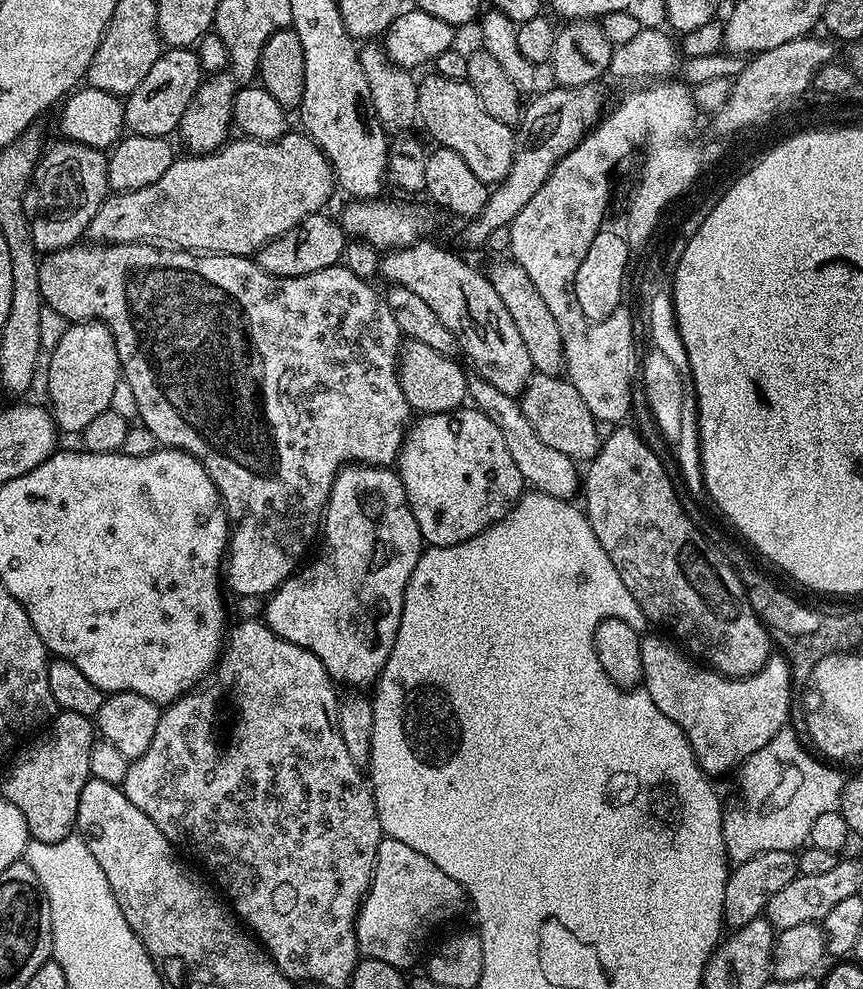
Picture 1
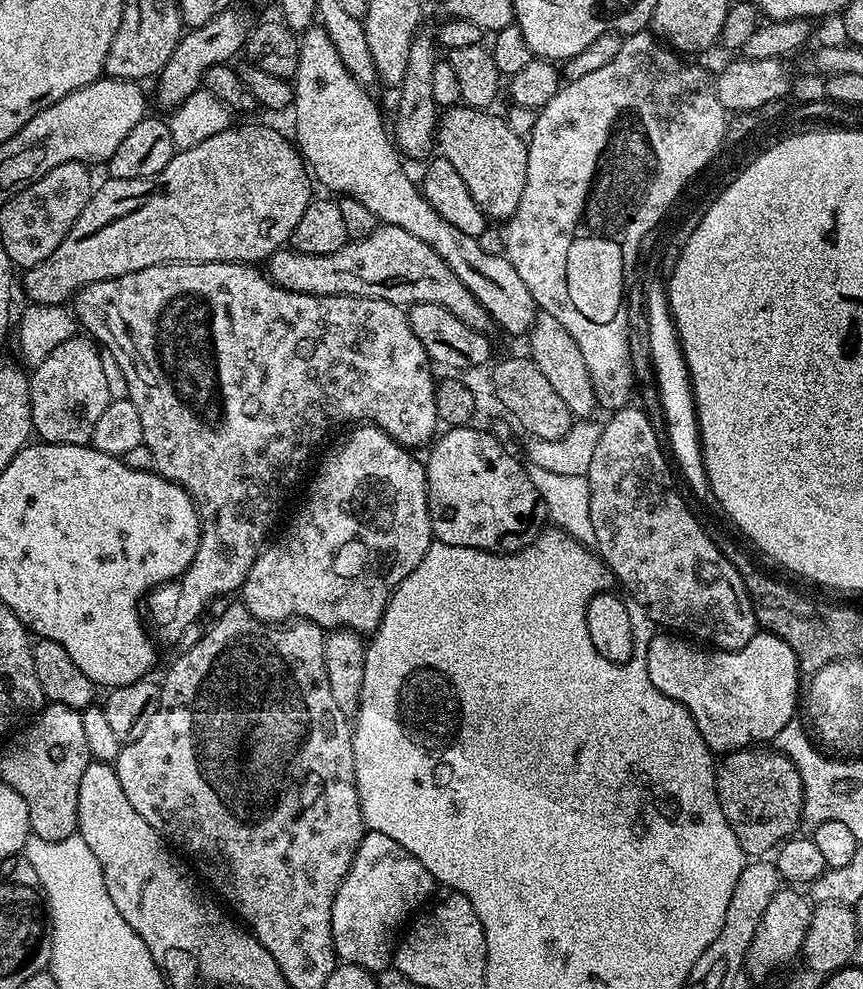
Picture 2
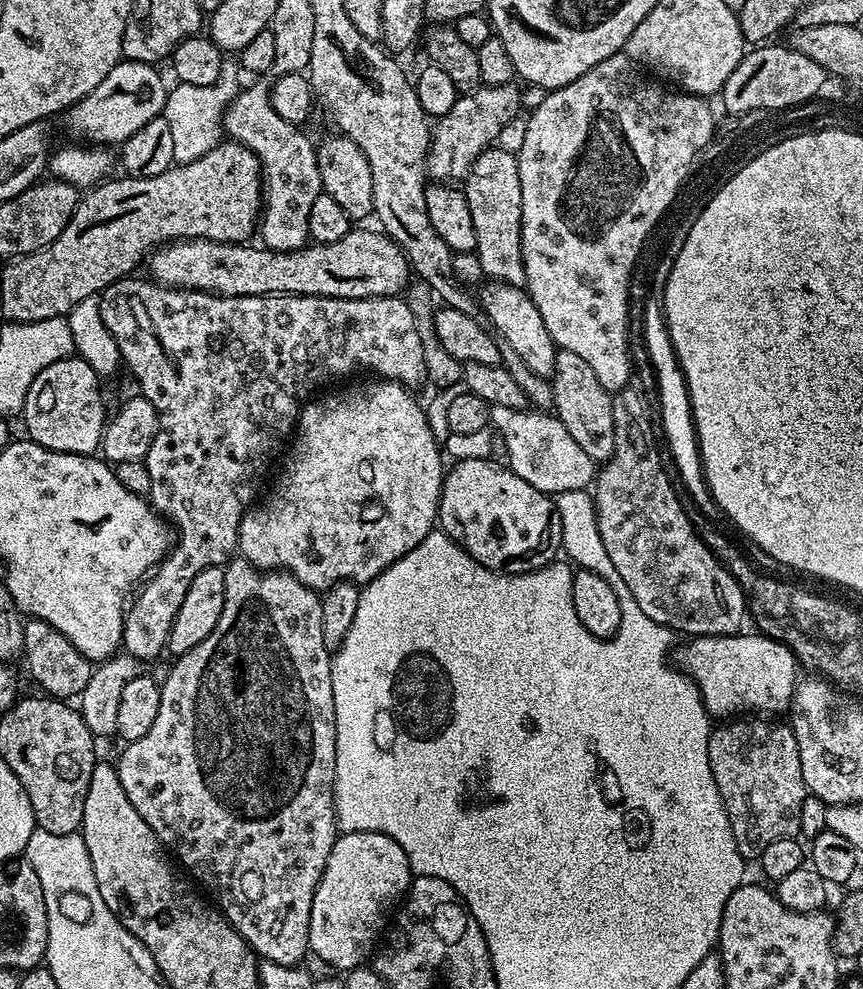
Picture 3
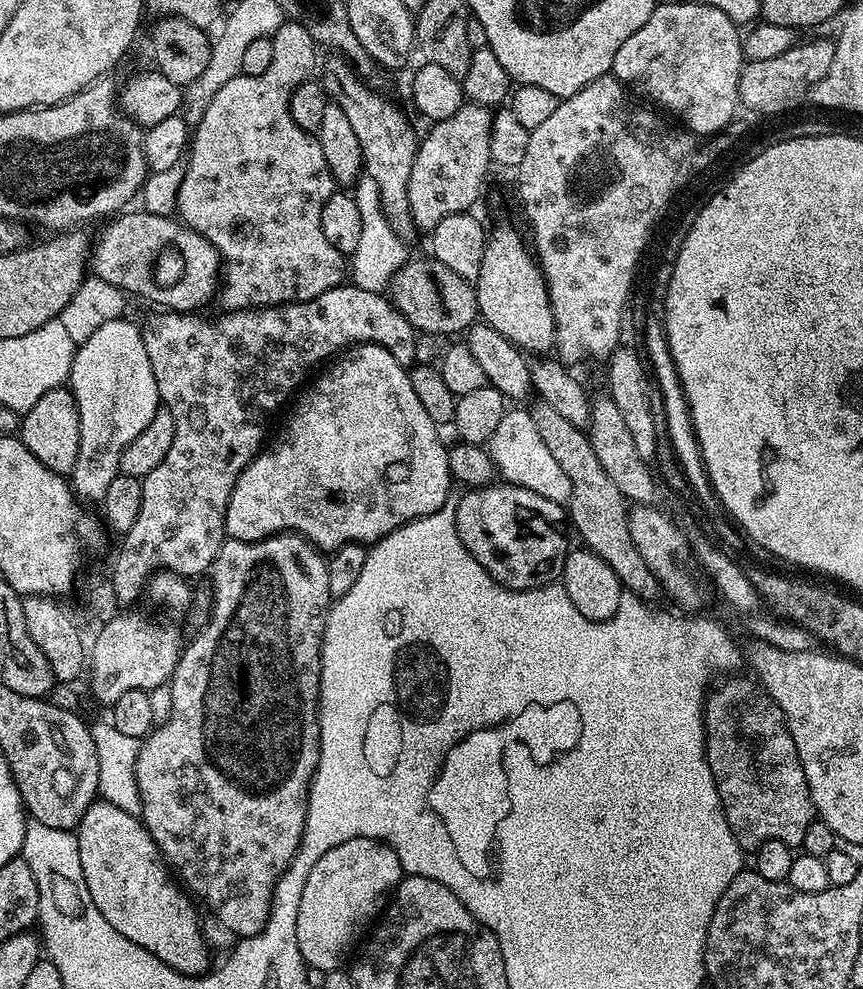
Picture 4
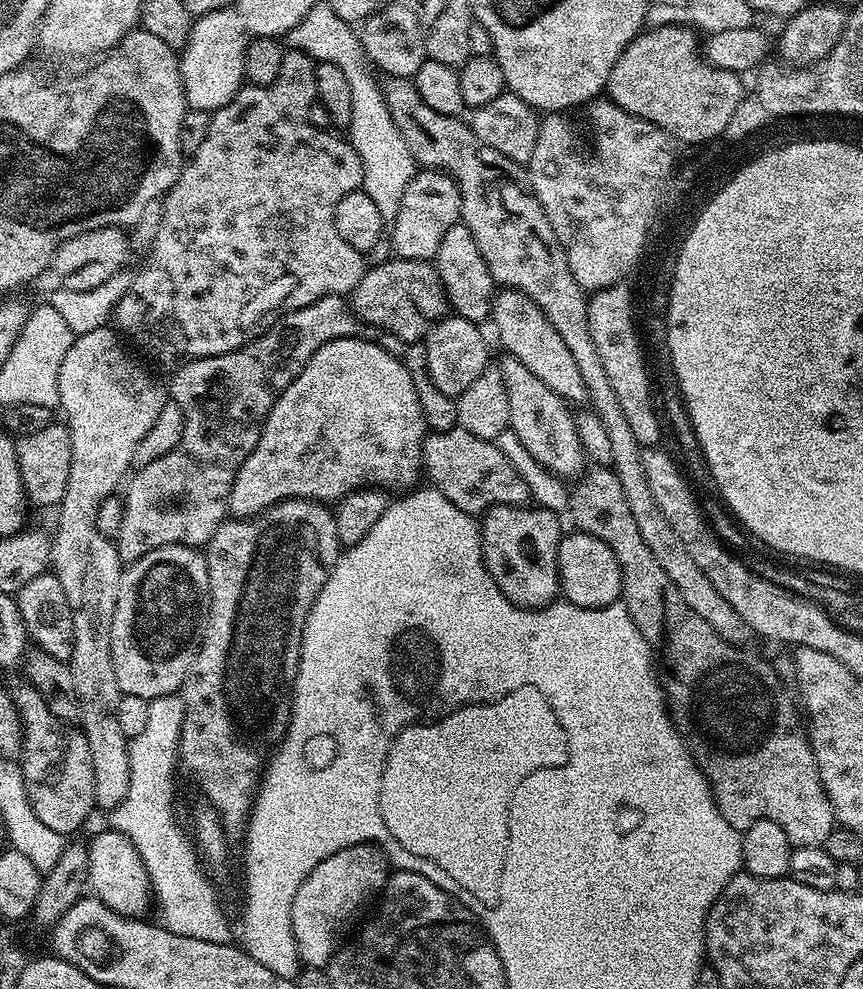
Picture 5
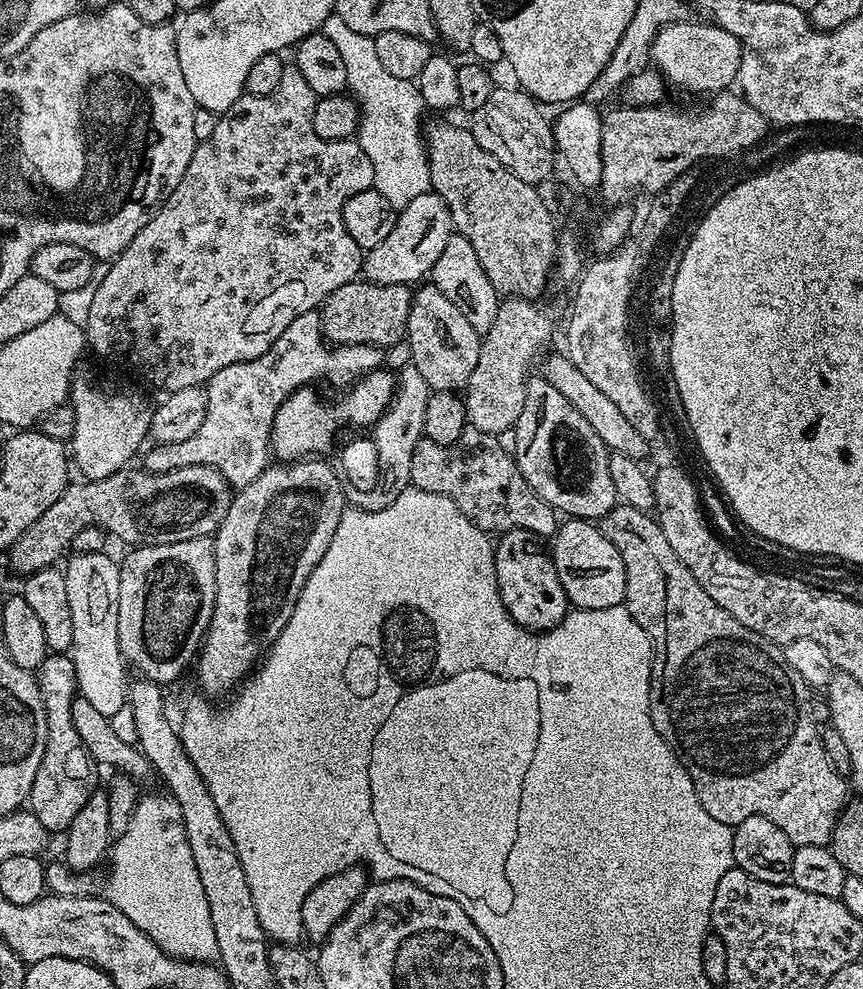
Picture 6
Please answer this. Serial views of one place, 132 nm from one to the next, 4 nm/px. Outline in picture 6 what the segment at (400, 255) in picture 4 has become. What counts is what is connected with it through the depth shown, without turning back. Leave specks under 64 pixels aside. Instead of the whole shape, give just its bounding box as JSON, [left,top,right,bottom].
[322,14,432,210]

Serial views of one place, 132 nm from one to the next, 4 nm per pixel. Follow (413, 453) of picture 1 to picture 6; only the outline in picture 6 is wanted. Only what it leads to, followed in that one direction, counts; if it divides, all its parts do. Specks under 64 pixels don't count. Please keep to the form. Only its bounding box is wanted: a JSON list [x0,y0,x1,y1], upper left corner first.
[494,528,570,632]

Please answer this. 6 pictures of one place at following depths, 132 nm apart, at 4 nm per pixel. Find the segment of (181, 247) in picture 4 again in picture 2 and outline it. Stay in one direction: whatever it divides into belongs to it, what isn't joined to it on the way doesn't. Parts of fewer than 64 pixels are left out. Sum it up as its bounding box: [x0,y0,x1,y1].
[266,224,490,333]

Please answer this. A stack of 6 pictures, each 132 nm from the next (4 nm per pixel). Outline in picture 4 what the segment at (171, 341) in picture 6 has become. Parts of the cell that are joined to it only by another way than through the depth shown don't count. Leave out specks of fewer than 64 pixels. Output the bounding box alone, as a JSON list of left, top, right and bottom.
[175,22,346,312]

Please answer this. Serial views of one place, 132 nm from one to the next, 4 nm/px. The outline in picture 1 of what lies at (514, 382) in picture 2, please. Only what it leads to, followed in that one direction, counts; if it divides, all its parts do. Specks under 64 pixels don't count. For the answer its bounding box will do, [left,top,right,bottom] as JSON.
[518,371,602,462]

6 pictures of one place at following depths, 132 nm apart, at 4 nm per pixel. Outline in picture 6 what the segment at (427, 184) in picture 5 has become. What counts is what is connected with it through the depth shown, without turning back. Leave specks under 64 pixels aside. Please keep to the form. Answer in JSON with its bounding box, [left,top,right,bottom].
[363,190,453,285]

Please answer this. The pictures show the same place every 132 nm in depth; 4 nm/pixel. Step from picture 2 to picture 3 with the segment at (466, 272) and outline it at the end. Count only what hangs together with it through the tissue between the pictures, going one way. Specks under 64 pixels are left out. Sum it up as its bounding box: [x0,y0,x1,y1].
[479,282,558,377]

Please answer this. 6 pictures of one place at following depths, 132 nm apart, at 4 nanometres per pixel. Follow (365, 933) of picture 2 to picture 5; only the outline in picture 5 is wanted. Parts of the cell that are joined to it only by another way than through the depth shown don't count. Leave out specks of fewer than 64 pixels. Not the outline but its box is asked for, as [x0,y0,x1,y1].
[290,844,390,969]

